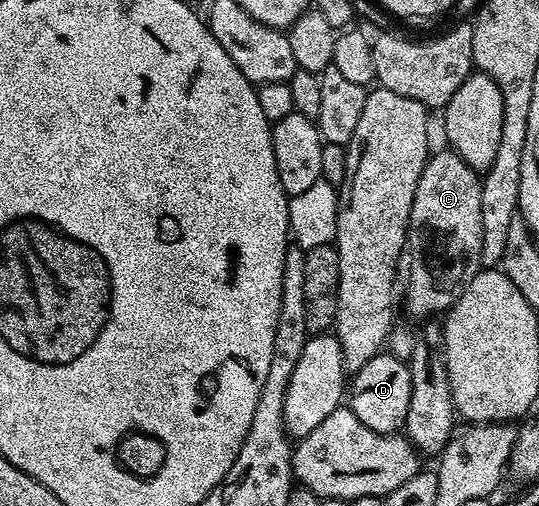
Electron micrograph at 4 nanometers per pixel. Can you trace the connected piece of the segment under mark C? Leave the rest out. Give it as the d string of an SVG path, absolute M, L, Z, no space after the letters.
M444 150L445 152L434 151L430 155L429 161L423 166L423 174L419 174L419 186L415 186L415 198L411 202L411 214L409 215L409 235L407 237L407 260L409 256L409 285L405 288L405 308L414 316L418 322L424 321L426 318L432 317L433 312L444 314L452 308L453 303L460 298L463 290L471 282L471 278L475 278L475 274L482 271L483 265L481 255L483 254L483 214L481 213L481 176L475 170L471 170L471 166L467 166L467 162L463 162L463 158L459 158L459 154L452 150Z

